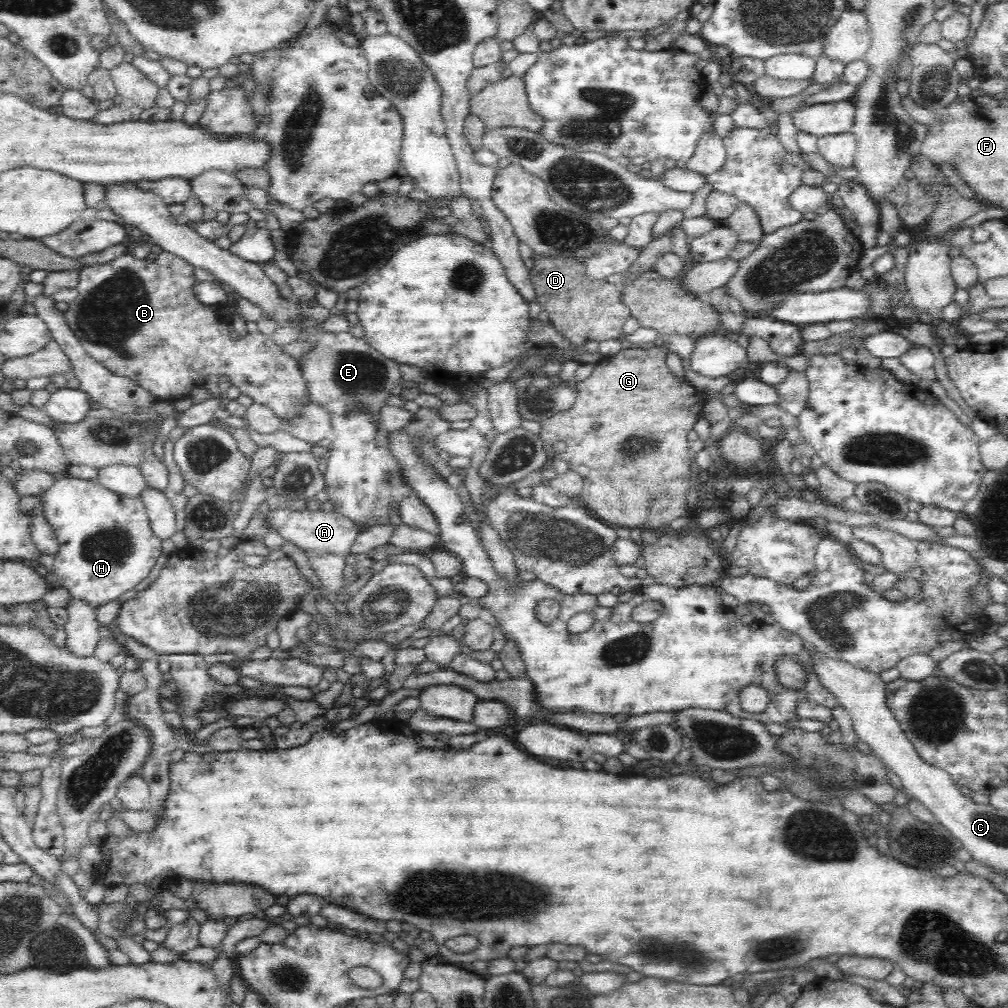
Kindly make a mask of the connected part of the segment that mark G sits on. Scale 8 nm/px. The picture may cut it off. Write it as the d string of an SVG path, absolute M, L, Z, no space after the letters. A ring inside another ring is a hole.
M653 345L645 348L621 348L614 356L611 356L610 360L595 364L591 375L577 383L577 400L570 410L558 412L558 414L550 416L550 418L545 419L541 423L541 430L538 435L544 443L546 452L550 452L550 458L552 458L552 460L564 460L564 462L567 462L568 468L572 469L576 474L579 474L584 480L582 490L576 497L578 504L583 506L588 511L588 514L591 514L595 519L600 519L603 523L611 527L624 527L628 529L639 528L642 531L652 530L657 532L664 527L668 528L670 522L675 518L685 516L686 509L689 507L686 502L686 492L688 492L690 488L691 463L691 455L688 449L688 434L690 434L690 430L693 429L694 424L699 418L700 411L704 410L706 398L704 398L699 389L694 387L687 380L678 379L678 377L670 373L666 365L666 355L668 352L669 350L664 346L656 347ZM560 440L566 444L566 448L564 448L562 452L552 450L554 444L560 442Z

